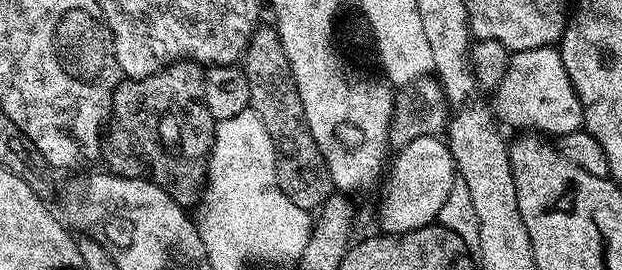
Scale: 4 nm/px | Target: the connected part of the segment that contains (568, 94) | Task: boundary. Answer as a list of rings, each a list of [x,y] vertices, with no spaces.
[[[546,45],[536,49],[521,49],[512,52],[505,75],[493,90],[493,96],[495,96],[493,112],[504,126],[516,125],[519,131],[538,131],[540,134],[550,135],[555,139],[583,129],[581,99],[569,79],[569,71],[565,71],[565,63],[561,63],[558,48]]]

